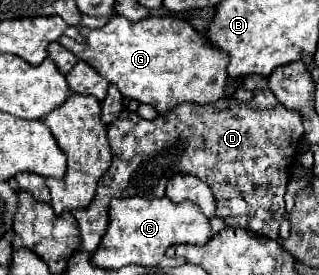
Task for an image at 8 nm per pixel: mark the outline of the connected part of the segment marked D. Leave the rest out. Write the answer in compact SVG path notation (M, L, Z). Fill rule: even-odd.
M271 89L255 91L255 97L247 103L239 103L233 97L219 99L219 103L209 105L197 105L197 103L183 103L175 107L169 113L157 115L153 121L141 119L133 111L123 111L119 119L115 119L109 125L109 143L113 151L113 165L111 169L101 177L97 197L91 201L87 209L73 211L73 217L79 223L81 231L81 251L93 253L103 235L107 233L107 221L109 221L109 201L115 197L145 197L145 199L157 199L165 195L167 181L171 175L187 173L203 179L215 199L217 199L217 217L221 217L227 227L241 227L255 231L263 237L277 239L279 237L279 225L285 217L285 189L289 183L289 169L291 161L295 157L297 145L303 139L303 123L301 115L295 111L285 109L279 99L273 95Z

